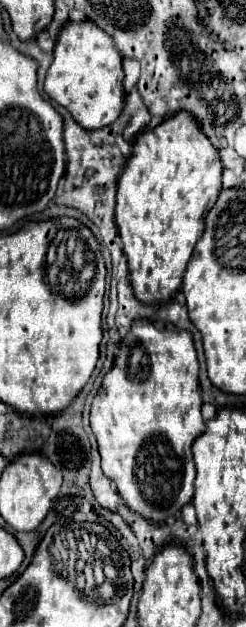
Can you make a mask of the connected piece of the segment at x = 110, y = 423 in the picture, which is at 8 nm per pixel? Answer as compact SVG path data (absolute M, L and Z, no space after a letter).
M148 319L134 321L120 343L112 369L104 375L102 387L92 401L90 425L102 455L104 475L116 483L124 503L148 521L168 521L192 499L196 471L190 447L204 431L200 403L198 359L192 335L186 329L170 329L168 333Z

